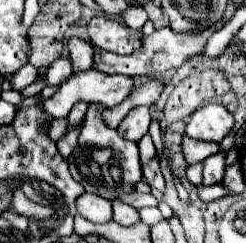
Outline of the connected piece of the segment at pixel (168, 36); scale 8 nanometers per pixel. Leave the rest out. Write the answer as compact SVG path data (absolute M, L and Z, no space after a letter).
M221 21L217 27L209 27L209 31L189 31L189 35L181 35L175 33L171 27L165 27L161 31L155 31L153 35L141 35L141 47L137 51L133 51L131 55L117 55L105 49L95 47L95 67L103 69L105 73L121 73L121 75L157 75L157 73L165 73L169 69L177 69L181 67L189 57L197 55L199 51L203 51L203 45L207 41L209 35L213 35L225 21Z

